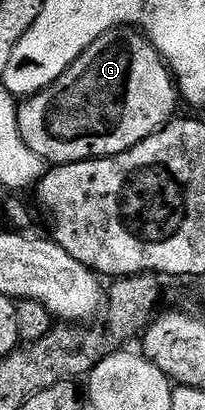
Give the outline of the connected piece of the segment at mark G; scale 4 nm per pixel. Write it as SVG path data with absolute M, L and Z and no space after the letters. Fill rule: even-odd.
M122 27L103 34L91 47L75 59L75 63L51 87L33 97L26 97L18 104L17 122L31 151L50 166L70 165L76 161L90 161L93 157L114 157L143 139L158 133L174 120L173 113L179 106L179 90L173 70L165 64L161 53L140 29Z

